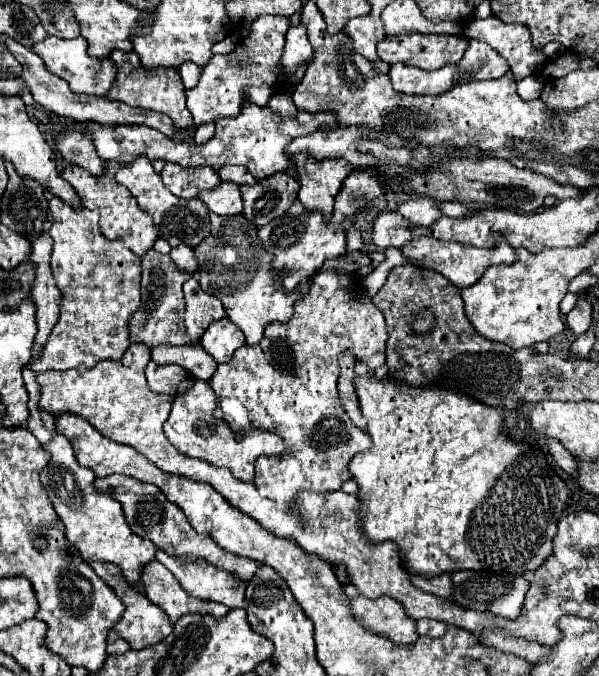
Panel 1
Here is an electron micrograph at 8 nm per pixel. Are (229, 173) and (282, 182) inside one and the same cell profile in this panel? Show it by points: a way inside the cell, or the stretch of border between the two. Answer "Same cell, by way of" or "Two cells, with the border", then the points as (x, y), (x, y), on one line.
Two cells, with the border (240, 187), (242, 185), (252, 186), (258, 184), (260, 182), (260, 179)

